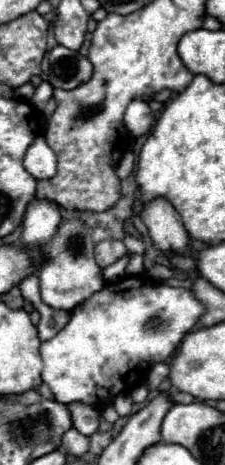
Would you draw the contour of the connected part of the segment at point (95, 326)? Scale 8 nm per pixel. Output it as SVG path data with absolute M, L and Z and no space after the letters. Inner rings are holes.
M138 276L124 278L118 284L108 284L100 292L92 294L86 302L76 306L72 310L72 320L52 340L42 342L42 380L54 392L56 402L84 402L100 410L106 402L112 402L118 394L138 384L138 376L144 378L154 364L166 362L180 346L184 334L196 326L202 314L204 306L196 300L196 296L192 296L192 290L188 288L174 288Z

